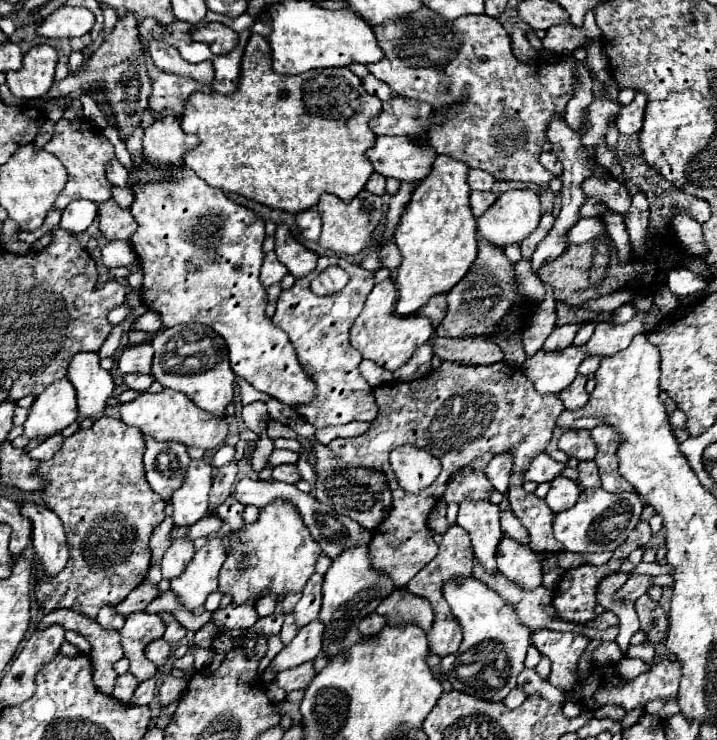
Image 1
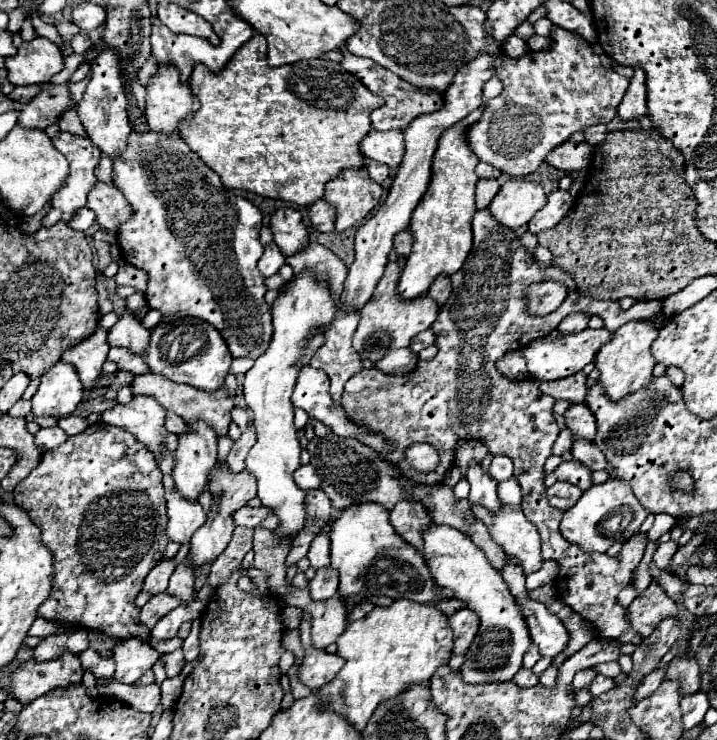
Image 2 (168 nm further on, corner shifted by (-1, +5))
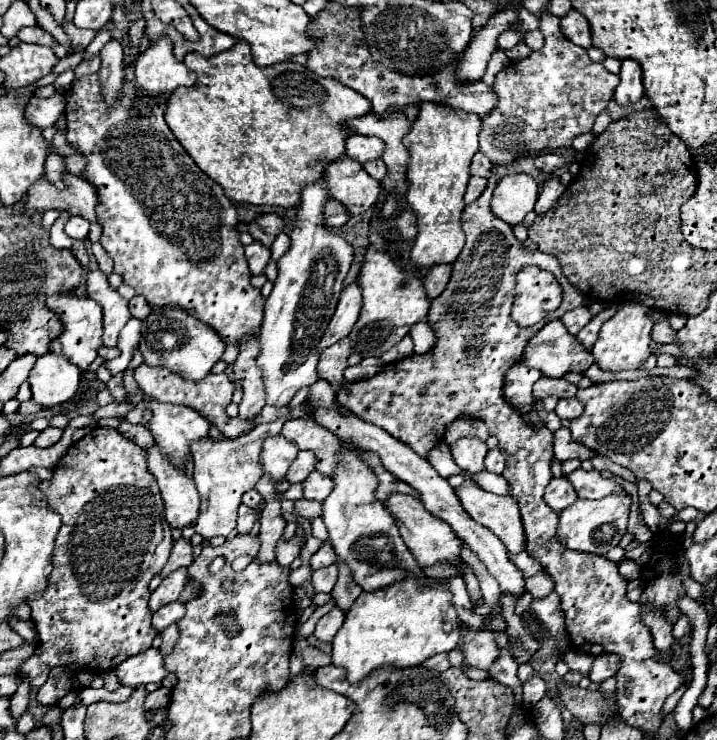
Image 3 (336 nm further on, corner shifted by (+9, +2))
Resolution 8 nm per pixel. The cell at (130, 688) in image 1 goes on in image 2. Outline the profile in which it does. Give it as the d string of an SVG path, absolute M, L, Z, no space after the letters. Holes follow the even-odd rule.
M124 640L114 646L114 662L116 674L114 678L122 684L134 684L146 670L150 670L160 654L142 640Z

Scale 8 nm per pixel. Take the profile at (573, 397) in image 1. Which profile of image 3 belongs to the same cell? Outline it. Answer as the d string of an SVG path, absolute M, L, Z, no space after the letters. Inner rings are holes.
M540 377L536 383L534 383L534 389L532 389L532 397L542 401L544 397L574 397L578 391L576 385L568 383L566 379L548 379L548 377Z

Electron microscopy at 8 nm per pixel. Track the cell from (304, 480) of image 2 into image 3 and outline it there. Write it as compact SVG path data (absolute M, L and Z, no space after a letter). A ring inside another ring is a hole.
M312 471L304 481L302 481L302 489L304 489L304 499L314 499L314 501L324 501L330 491L332 491L334 483L330 477L318 473L318 471Z

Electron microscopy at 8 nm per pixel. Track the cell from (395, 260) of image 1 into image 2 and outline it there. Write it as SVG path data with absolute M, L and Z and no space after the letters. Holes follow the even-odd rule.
M406 228L406 230L402 230L402 232L398 232L394 236L394 250L400 256L408 256L410 254L410 248L412 248L412 242L414 240L410 240L410 228Z

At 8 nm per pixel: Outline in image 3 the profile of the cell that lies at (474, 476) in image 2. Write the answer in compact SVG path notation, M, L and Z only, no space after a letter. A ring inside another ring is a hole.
M460 439L456 443L456 447L452 447L452 457L454 461L464 469L464 473L468 477L478 475L480 471L484 471L484 457L488 453L486 443L476 441L476 439Z

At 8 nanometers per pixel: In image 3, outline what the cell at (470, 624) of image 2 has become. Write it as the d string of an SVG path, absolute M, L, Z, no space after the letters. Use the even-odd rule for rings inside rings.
M464 623L458 625L458 633L460 633L460 651L464 655L464 661L470 667L478 667L478 669L488 669L490 663L498 657L498 647L494 643L492 633L484 631L484 629L472 629Z

